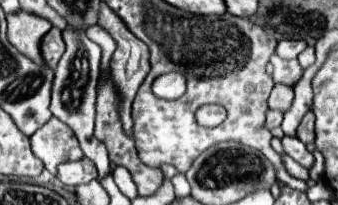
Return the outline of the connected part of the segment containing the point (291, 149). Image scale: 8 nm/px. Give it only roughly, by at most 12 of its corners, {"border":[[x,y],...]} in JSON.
{"border":[[283,137],[283,149],[299,165],[311,169],[313,153],[297,139]]}

